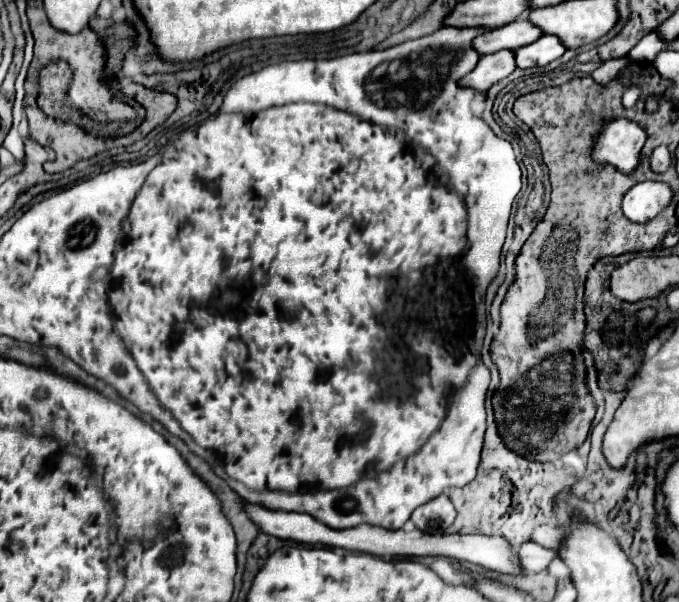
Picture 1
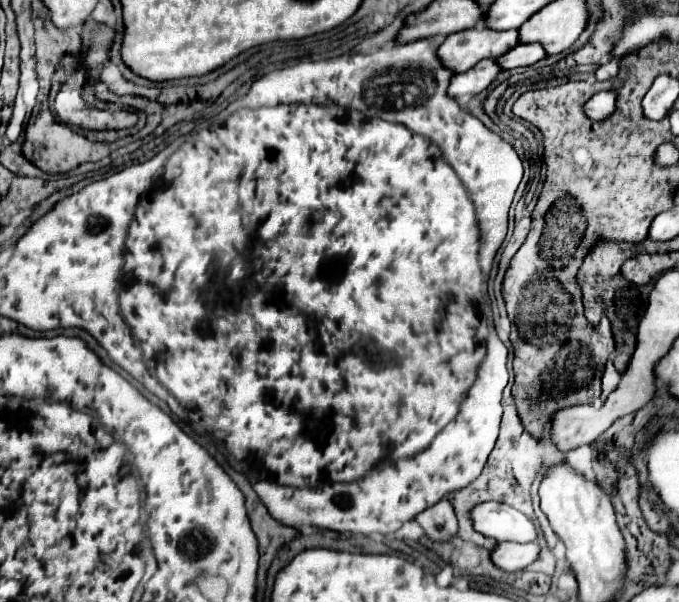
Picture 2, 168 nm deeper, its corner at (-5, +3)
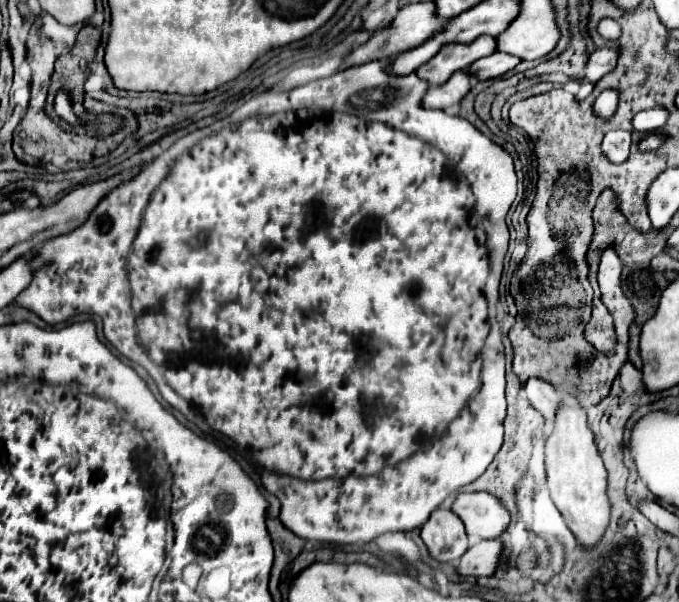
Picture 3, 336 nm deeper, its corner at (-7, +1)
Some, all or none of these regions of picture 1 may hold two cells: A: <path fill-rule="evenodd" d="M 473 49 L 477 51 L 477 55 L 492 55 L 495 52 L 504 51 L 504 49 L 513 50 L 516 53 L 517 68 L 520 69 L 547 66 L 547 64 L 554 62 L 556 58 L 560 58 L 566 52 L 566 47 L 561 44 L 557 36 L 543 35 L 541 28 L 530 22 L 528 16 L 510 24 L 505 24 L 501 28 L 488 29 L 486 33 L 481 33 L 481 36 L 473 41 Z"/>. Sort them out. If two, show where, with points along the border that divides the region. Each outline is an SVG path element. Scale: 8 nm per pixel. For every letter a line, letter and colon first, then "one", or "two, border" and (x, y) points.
A: two, border (542, 36), (528, 43), (515, 51)

